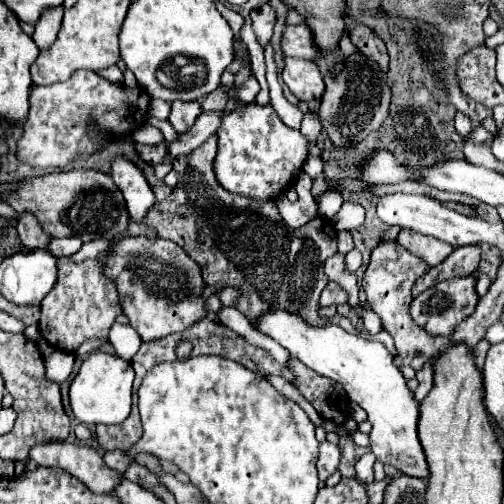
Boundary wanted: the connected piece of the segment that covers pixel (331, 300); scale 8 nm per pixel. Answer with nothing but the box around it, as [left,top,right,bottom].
[320,282,348,306]

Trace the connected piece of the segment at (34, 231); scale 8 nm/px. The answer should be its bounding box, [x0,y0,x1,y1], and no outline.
[18,216,50,248]

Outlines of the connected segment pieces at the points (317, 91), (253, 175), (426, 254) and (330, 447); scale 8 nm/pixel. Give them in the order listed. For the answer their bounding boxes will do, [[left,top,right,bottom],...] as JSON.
[[282,58,324,102],[214,104,308,200],[398,228,454,266],[318,440,340,482]]

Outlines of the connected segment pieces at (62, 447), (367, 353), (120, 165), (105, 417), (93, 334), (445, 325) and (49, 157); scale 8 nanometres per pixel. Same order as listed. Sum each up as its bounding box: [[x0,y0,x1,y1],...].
[[30,442,120,492],[256,310,430,480],[110,156,156,222],[70,352,132,424],[40,258,122,352],[410,276,478,336],[18,70,150,168]]

